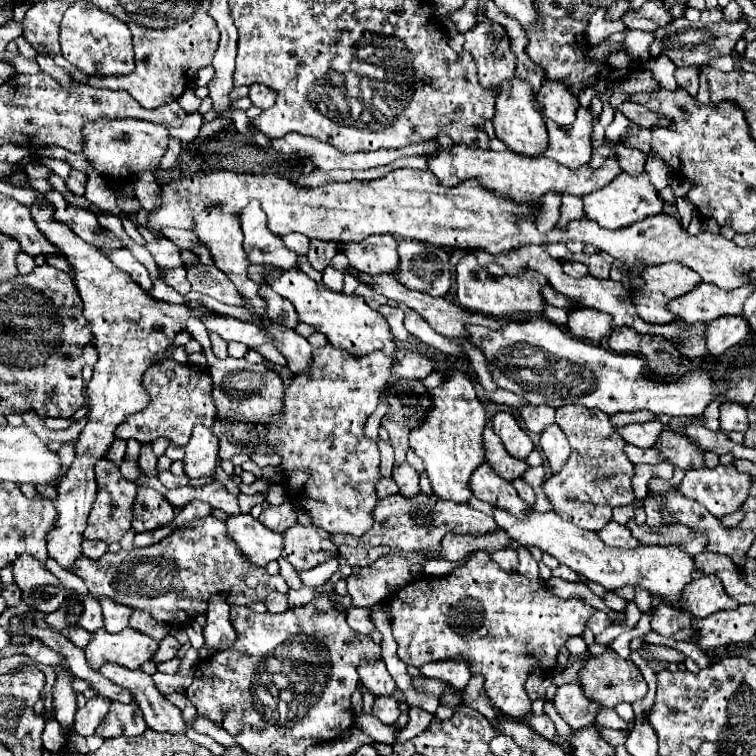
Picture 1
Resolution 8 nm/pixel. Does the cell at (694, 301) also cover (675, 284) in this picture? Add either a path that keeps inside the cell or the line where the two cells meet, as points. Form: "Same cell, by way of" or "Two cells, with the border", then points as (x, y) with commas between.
Two cells, with the border (680, 319), (667, 308), (667, 304), (671, 300), (675, 300), (675, 298), (680, 298), (692, 292), (702, 283)

